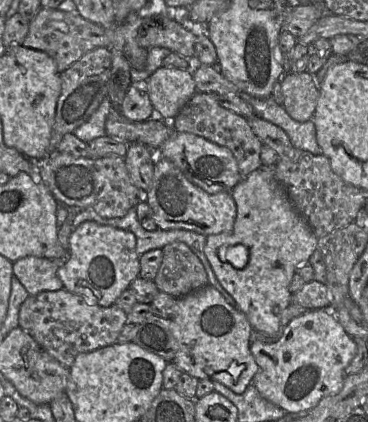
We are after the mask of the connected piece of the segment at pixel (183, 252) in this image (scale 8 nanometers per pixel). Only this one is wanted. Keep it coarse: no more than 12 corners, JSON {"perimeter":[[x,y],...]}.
{"perimeter":[[185,243],[161,250],[153,280],[177,299],[209,284]]}

